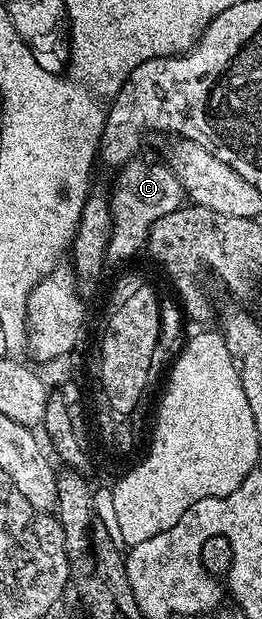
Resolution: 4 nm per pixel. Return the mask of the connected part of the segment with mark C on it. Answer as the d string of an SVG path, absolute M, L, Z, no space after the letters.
M133 158L119 165L116 181L110 191L110 211L112 213L112 236L108 239L107 259L128 260L136 251L148 243L148 234L158 218L166 218L185 203L184 188L178 182L167 163L151 164L148 160Z

